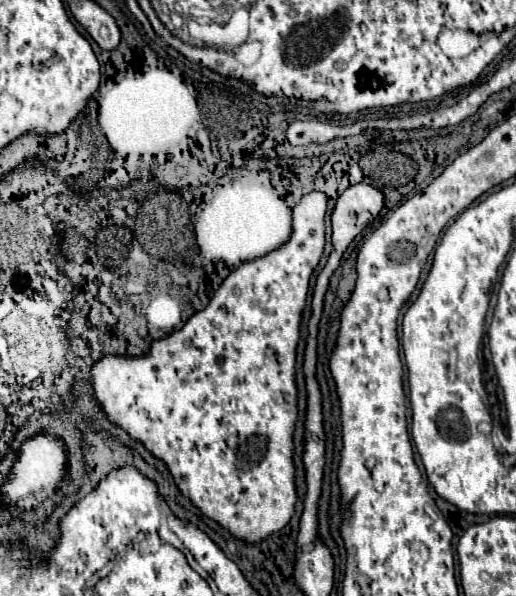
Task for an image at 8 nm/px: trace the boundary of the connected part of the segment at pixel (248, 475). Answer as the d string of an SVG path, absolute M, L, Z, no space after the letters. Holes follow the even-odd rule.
M318 191L304 195L302 201L292 209L292 237L278 249L270 251L268 255L244 261L238 269L234 269L224 279L224 283L220 285L216 295L206 305L206 309L194 313L182 329L174 331L172 335L168 335L164 339L152 341L150 349L142 357L104 355L90 369L90 385L92 385L96 401L104 409L106 419L110 423L126 429L126 433L134 441L140 441L148 453L152 453L156 459L160 459L168 467L176 487L182 491L184 497L188 497L192 501L192 505L196 505L202 511L202 515L216 521L232 537L236 537L244 543L258 543L258 541L270 537L272 533L280 531L294 513L296 485L294 485L294 465L292 465L292 433L294 433L294 421L298 415L294 363L296 363L296 345L300 339L300 319L302 319L300 315L302 315L302 309L306 303L308 281L310 281L310 275L312 275L314 267L318 265L318 261L322 257L322 249L324 249L324 215L326 215L326 195L318 193ZM268 349L272 351L274 359L268 359L268 355L266 355Z

